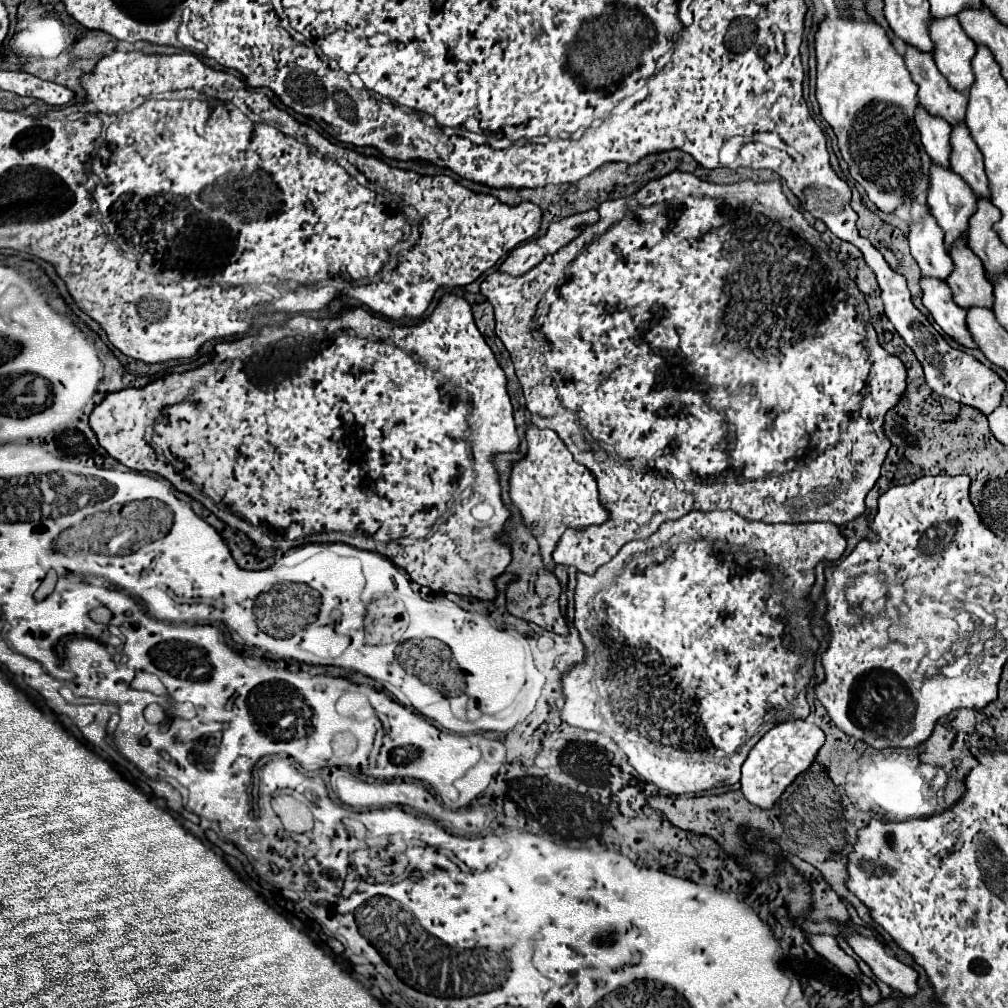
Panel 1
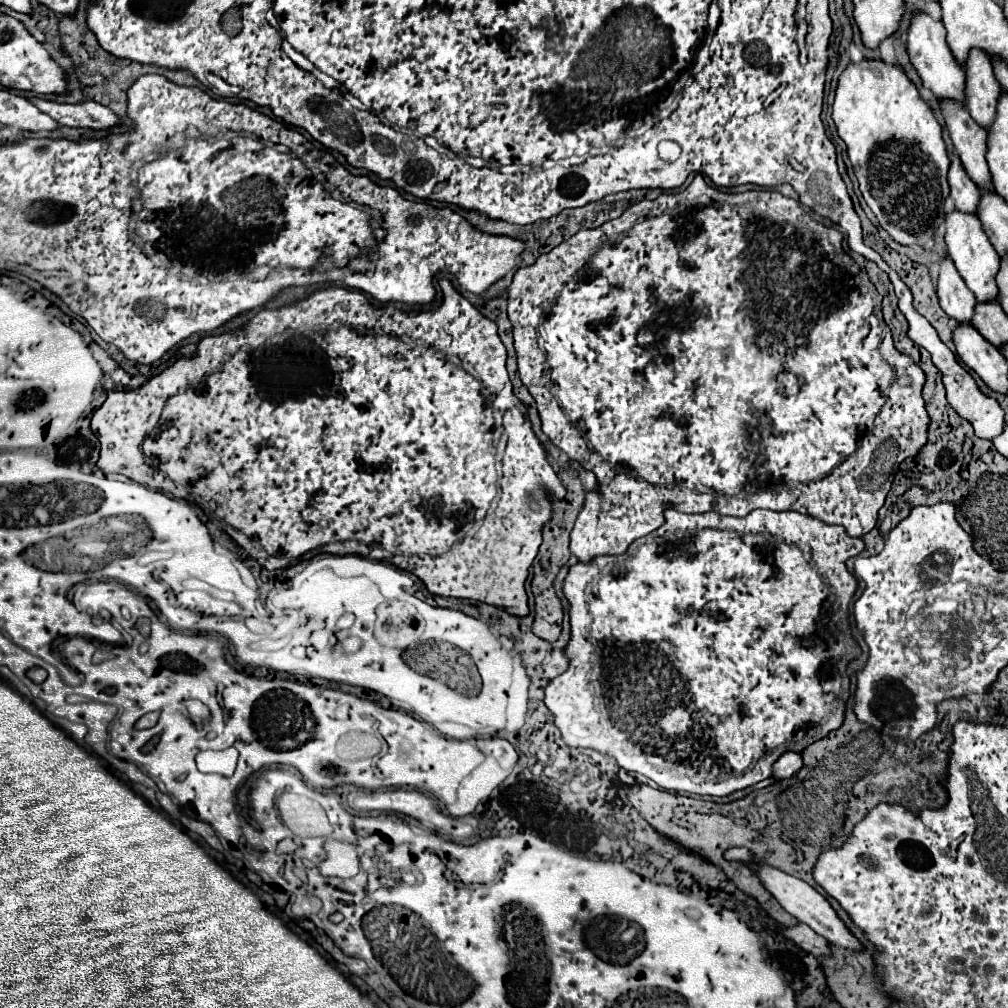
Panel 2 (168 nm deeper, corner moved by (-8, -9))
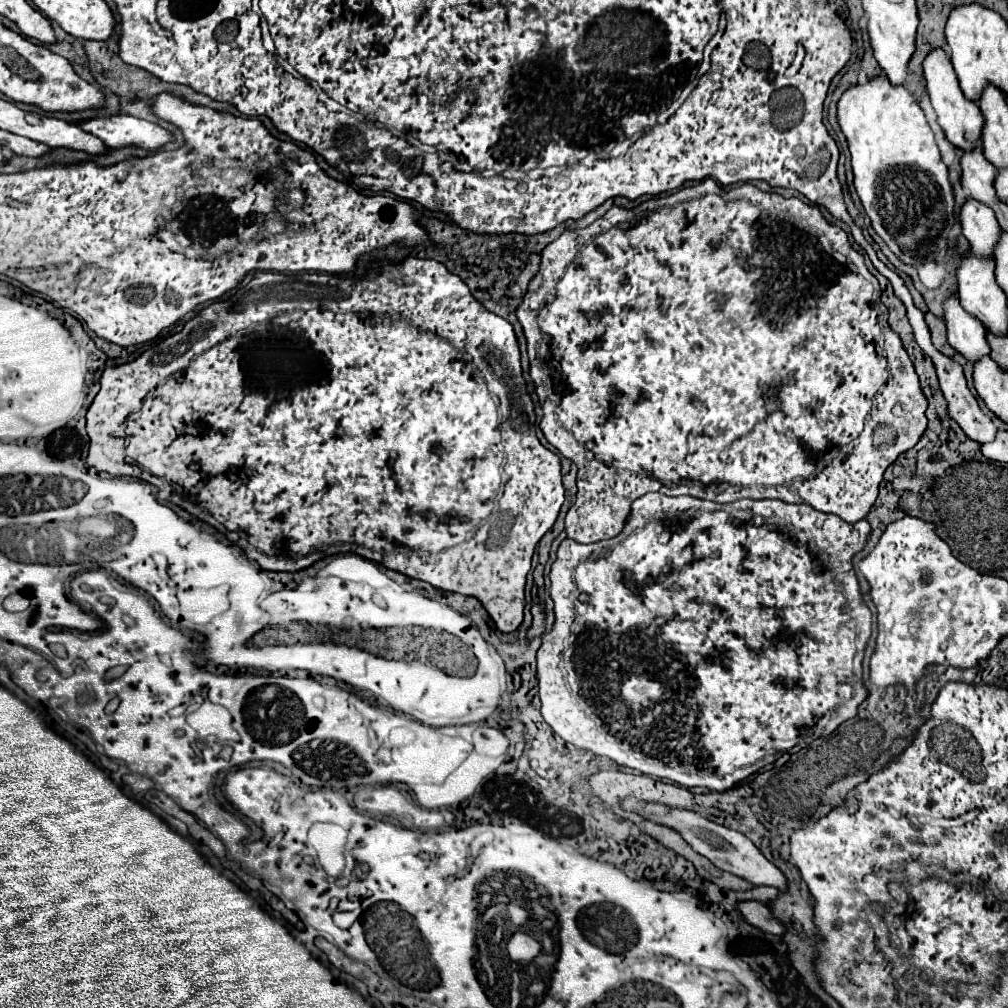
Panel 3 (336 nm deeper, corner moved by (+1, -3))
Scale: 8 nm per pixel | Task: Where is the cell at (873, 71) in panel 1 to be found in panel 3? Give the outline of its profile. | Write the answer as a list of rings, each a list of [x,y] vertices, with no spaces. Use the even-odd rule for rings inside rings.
[[[883,74],[869,80],[867,84],[851,86],[837,104],[837,118],[849,142],[855,188],[867,216],[871,218],[873,230],[883,238],[891,252],[909,266],[917,268],[919,264],[937,260],[937,254],[949,244],[949,230],[957,222],[955,196],[949,182],[949,168],[941,160],[933,130],[929,128],[925,112],[921,110],[913,94],[907,92],[903,86],[891,86],[887,76]]]

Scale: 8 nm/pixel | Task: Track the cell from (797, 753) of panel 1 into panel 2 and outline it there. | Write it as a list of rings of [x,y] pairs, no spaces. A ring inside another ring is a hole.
[[[786,750],[772,766],[772,778],[774,782],[780,782],[780,780],[786,780],[788,776],[796,776],[796,772],[800,772],[802,768],[802,752],[792,752],[792,750]]]

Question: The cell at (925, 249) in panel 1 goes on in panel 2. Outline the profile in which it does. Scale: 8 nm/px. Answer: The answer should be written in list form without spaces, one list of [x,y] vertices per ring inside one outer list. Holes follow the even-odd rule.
[[[944,256],[938,262],[936,290],[938,290],[940,306],[944,308],[944,312],[950,318],[954,318],[956,322],[972,320],[976,296],[972,296],[972,292],[968,292],[968,286],[964,284],[964,280],[960,280],[960,274],[956,272],[950,256]]]

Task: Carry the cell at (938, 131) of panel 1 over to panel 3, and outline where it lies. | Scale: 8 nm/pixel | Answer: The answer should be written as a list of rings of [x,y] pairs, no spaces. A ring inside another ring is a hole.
[[[967,200],[959,214],[963,236],[971,242],[971,250],[979,258],[991,258],[995,256],[995,238],[999,238],[999,222],[995,218],[995,212],[989,210],[989,206]]]

